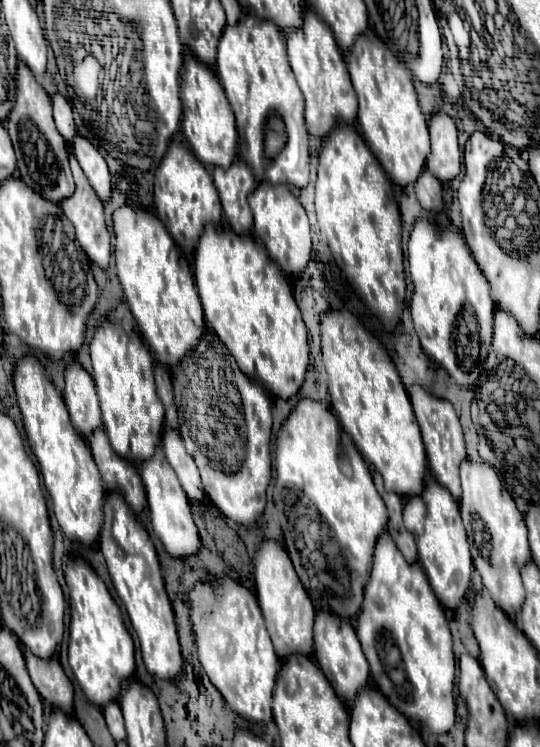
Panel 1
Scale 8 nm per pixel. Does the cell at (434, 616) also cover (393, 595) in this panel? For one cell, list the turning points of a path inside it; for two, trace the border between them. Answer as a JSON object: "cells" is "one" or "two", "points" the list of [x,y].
{"cells":"one","points":[[415,608]]}

